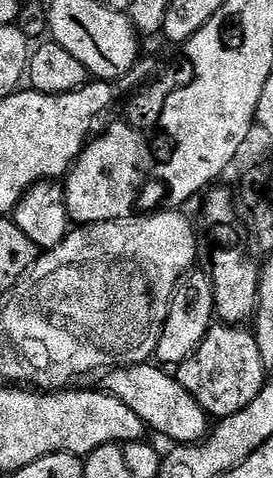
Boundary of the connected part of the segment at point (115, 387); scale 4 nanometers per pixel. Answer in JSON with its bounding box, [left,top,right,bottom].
[104,362,210,444]

